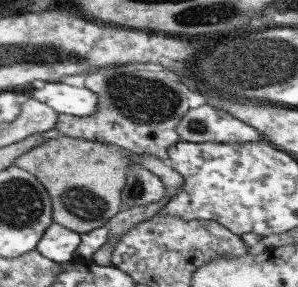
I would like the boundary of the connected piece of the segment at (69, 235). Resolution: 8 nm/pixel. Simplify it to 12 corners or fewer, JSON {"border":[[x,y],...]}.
{"border":[[54,222],[35,247],[56,264],[70,261],[79,233]]}

